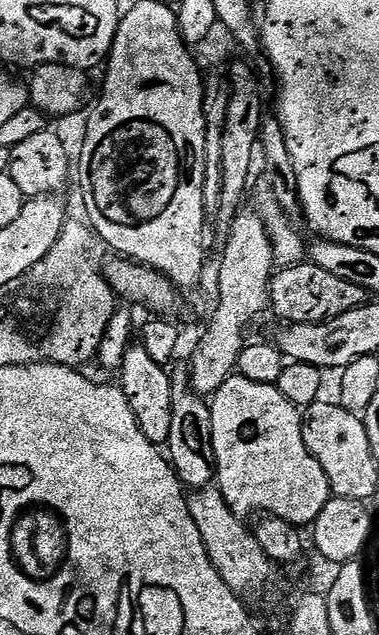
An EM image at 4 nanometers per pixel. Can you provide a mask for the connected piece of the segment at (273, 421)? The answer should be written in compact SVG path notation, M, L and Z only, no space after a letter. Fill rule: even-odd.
M239 375L228 377L226 383L222 383L222 387L218 387L218 391L211 394L210 404L212 406L212 442L214 443L214 459L216 460L216 476L214 481L222 496L226 499L228 506L242 519L248 519L251 513L260 513L256 515L280 517L283 521L289 521L290 524L297 527L311 526L312 522L318 519L322 507L326 507L326 503L332 497L332 489L328 485L326 471L322 471L318 459L314 459L314 455L310 455L310 451L304 442L304 423L301 410L276 385L254 383L250 379Z

